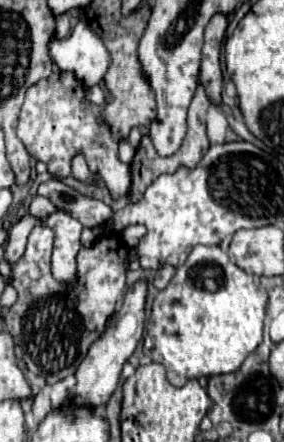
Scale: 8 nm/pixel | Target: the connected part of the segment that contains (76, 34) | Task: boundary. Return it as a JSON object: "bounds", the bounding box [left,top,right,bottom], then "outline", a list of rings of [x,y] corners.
{"bounds":[51,20,111,86],"outline":[[[79,20],[71,36],[65,40],[51,40],[51,58],[61,70],[69,70],[87,86],[101,84],[105,72],[111,66],[111,56],[103,40],[89,28],[85,20]]]}

